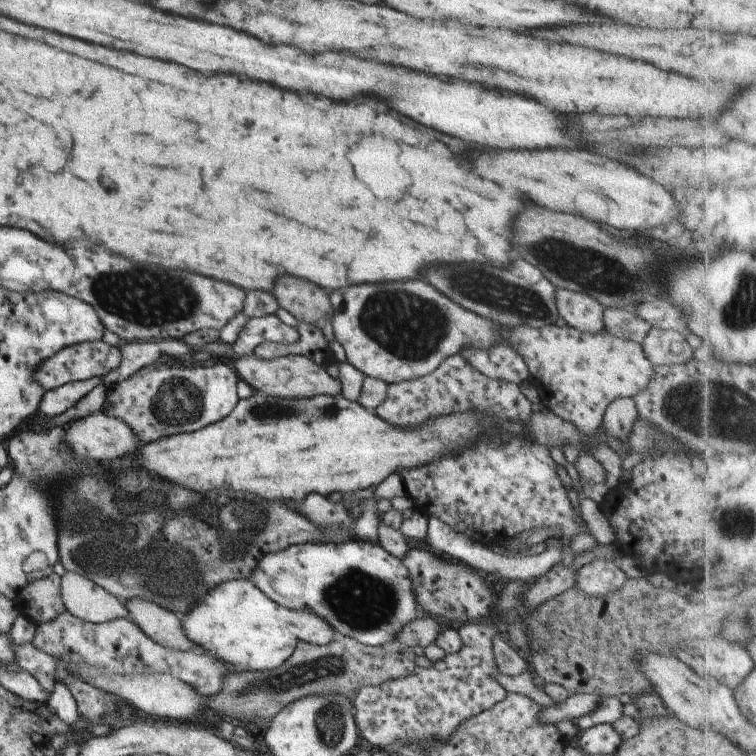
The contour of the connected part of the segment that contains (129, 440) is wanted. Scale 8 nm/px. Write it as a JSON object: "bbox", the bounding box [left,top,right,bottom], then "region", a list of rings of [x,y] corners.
{"bbox":[63,412,142,462],"region":[[[103,412],[71,421],[68,430],[64,431],[63,443],[69,446],[72,454],[77,454],[87,460],[101,460],[101,462],[111,462],[115,458],[133,456],[139,450],[139,446],[142,446],[133,430],[125,422]]]}

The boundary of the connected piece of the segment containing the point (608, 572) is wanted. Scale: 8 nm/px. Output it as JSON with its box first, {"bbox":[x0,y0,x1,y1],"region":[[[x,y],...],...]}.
{"bbox":[575,559,626,596],"region":[[[594,559],[578,569],[575,587],[583,596],[605,596],[619,590],[626,580],[611,560]]]}

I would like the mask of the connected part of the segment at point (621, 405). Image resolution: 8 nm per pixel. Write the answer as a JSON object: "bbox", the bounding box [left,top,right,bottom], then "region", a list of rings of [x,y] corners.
{"bbox":[601,397,636,441],"region":[[[618,397],[605,407],[601,420],[608,435],[624,441],[633,432],[636,421],[636,410],[632,399]]]}

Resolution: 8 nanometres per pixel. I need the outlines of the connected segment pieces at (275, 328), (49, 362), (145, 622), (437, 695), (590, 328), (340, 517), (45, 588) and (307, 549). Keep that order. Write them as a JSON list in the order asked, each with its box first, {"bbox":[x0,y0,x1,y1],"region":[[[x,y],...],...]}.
[{"bbox":[231,315,297,357],"region":[[[271,315],[247,320],[231,349],[235,356],[245,357],[265,342],[292,344],[297,340],[296,328],[286,326],[275,315]]]},{"bbox":[32,340,121,392],"region":[[[101,340],[78,343],[59,350],[32,370],[32,380],[45,392],[61,387],[68,382],[85,381],[115,370],[121,363],[119,346],[107,345]]]},{"bbox":[123,597,202,652],"region":[[[139,597],[123,600],[123,606],[127,608],[127,619],[141,628],[141,632],[153,642],[179,651],[202,652],[185,638],[179,626],[181,622],[172,611]]]},{"bbox":[351,579,531,750],"region":[[[514,579],[498,588],[493,630],[487,626],[487,621],[458,626],[459,652],[445,653],[441,660],[432,662],[430,668],[415,666],[405,678],[389,678],[377,686],[361,687],[351,701],[359,738],[362,736],[371,746],[384,750],[391,750],[401,742],[425,748],[435,740],[445,742],[461,722],[501,702],[506,691],[494,679],[499,670],[491,650],[491,638],[498,633],[496,611],[510,613],[510,609],[523,600],[523,592],[531,582],[530,579]]]},{"bbox":[555,288,605,335],"region":[[[556,288],[555,307],[558,316],[581,334],[595,335],[605,331],[602,322],[604,308],[585,294]]]},{"bbox":[287,494,353,529],"region":[[[309,494],[309,498],[302,499],[301,503],[293,503],[287,501],[290,507],[297,510],[301,515],[304,515],[315,526],[321,525],[324,529],[325,525],[340,525],[344,529],[351,529],[353,520],[340,502],[332,503],[327,500],[327,497],[321,497],[319,494]]]},{"bbox":[14,573,66,625],"region":[[[52,573],[29,582],[15,596],[14,607],[35,625],[49,622],[55,614],[66,610],[60,596],[60,577]]]},{"bbox":[250,540,420,646],"region":[[[349,540],[339,544],[304,543],[292,545],[277,553],[268,553],[259,560],[255,572],[250,575],[252,584],[269,597],[277,606],[289,610],[307,608],[323,618],[334,631],[362,645],[381,646],[393,641],[401,626],[415,618],[420,610],[413,598],[412,583],[399,558],[385,552],[378,544],[362,540]]]}]

